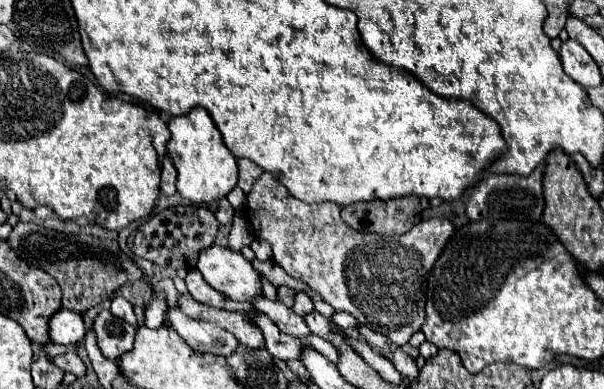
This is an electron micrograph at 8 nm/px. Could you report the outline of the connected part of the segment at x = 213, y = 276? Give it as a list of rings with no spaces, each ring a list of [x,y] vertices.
[[[212,245],[200,253],[196,269],[204,275],[204,281],[228,295],[232,301],[254,303],[256,297],[262,297],[262,277],[240,253]]]

